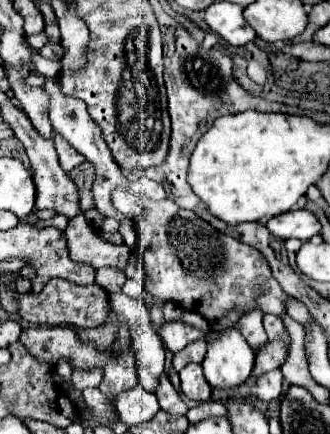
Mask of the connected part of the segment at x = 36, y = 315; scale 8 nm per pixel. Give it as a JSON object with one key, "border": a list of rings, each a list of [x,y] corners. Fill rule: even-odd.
{"border":[[[53,279],[49,281],[41,293],[25,293],[17,295],[19,301],[19,315],[31,325],[43,327],[59,327],[59,325],[75,325],[75,327],[97,327],[105,323],[107,313],[109,313],[109,303],[107,303],[107,291],[99,287],[97,283],[93,285],[75,285],[67,279]]]}

